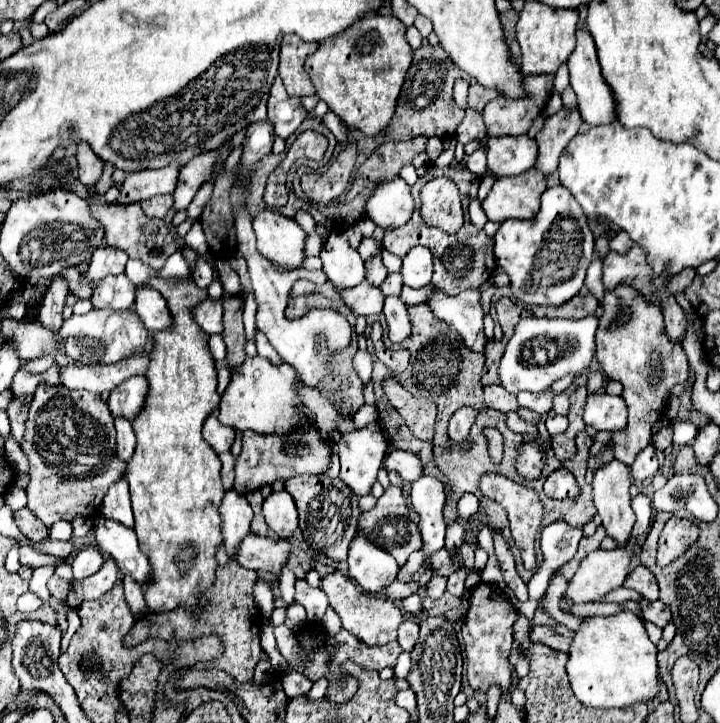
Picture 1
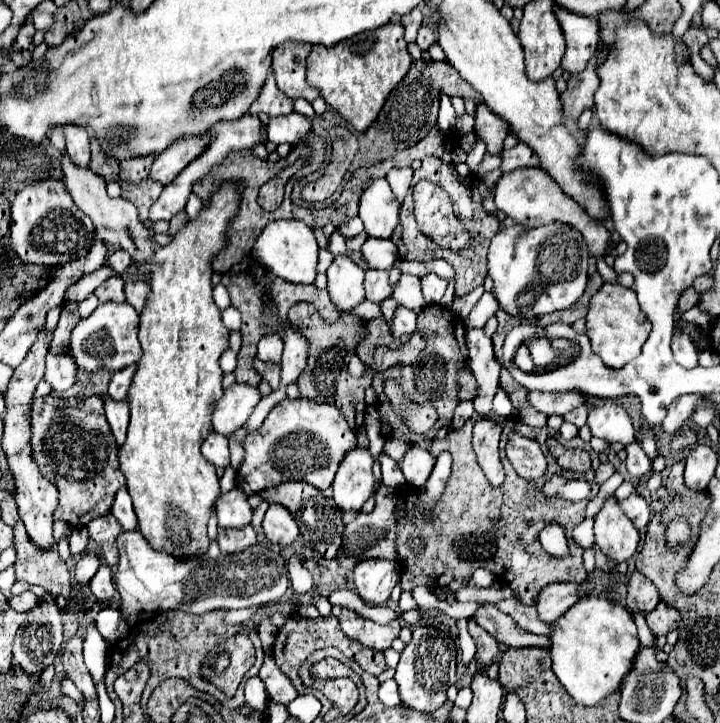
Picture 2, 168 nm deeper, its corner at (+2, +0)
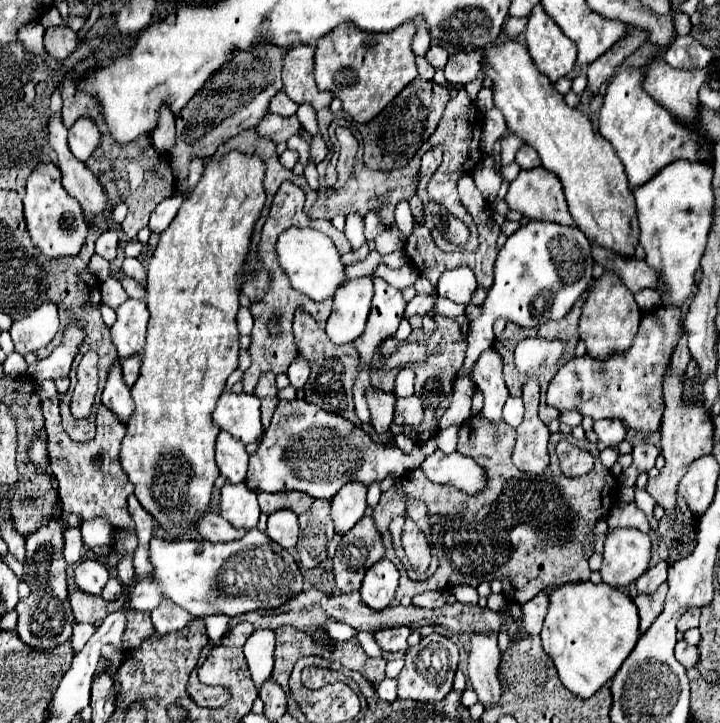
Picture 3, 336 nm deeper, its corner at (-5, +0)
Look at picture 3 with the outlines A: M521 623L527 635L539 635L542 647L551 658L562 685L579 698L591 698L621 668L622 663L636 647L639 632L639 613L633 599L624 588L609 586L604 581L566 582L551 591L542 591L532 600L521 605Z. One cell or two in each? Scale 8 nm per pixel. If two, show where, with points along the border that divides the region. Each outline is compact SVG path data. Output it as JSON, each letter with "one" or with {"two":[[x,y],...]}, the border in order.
{"A":{"two":[[548,592],[546,612],[539,634]]}}

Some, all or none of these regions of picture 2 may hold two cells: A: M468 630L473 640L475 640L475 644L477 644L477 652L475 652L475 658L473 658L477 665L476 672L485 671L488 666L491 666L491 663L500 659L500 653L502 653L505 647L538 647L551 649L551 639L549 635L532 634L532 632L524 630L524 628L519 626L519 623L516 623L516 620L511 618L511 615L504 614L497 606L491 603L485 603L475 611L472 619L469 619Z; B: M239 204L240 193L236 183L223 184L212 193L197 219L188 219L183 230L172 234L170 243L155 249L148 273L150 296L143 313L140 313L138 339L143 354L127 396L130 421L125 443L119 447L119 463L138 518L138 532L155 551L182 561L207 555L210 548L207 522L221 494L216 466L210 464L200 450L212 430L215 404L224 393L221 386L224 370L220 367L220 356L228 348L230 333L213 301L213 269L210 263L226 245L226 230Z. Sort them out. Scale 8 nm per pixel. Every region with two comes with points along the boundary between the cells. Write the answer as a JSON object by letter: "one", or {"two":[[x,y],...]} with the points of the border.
{"A":{"two":[[472,619],[494,635],[505,646]]},"B":"one"}

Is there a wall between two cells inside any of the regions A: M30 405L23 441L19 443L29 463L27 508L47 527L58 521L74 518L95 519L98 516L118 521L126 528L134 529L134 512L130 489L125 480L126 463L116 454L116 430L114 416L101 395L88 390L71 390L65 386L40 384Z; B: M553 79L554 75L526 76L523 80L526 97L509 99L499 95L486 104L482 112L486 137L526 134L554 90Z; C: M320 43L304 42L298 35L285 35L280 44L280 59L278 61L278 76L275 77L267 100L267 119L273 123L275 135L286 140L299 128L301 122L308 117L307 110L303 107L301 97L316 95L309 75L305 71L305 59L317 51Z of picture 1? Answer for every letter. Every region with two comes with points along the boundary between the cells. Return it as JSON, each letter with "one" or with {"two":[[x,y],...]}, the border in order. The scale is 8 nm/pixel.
{"A":{"two":[[124,477],[118,479],[105,493],[100,508],[101,515]]},"B":"one","C":{"two":[[279,75],[285,91],[299,99]]}}

